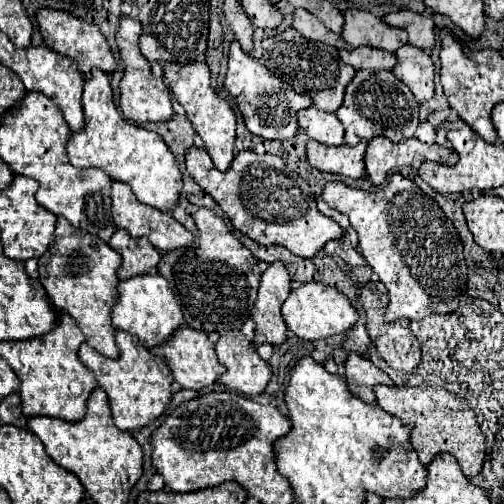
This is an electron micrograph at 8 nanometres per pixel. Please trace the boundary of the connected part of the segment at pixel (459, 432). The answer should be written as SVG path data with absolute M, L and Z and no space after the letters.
M376 386L374 392L378 398L378 406L382 410L390 412L392 416L398 416L402 422L416 424L416 428L410 434L410 444L418 452L418 458L424 466L428 466L436 458L436 454L448 452L460 462L468 478L480 472L486 458L486 438L478 426L472 406L464 398L454 396L444 388L424 388L424 386L414 388Z

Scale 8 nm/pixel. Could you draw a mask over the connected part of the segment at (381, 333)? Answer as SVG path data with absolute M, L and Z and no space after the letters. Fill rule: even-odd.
M382 282L370 283L360 288L360 304L366 312L366 330L378 350L378 356L384 358L388 362L388 366L392 366L394 370L406 370L410 372L412 368L416 368L416 364L420 364L420 344L416 340L416 336L412 336L412 330L402 326L400 322L384 322L384 312L388 306L388 290ZM382 297L382 298L378 298Z

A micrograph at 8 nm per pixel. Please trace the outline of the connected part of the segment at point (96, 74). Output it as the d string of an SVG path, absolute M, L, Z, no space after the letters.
M94 68L92 78L84 84L82 104L86 128L82 132L74 132L66 148L70 162L78 168L100 168L112 180L126 182L136 198L148 206L154 206L162 212L174 210L182 192L182 172L176 164L174 154L166 148L164 140L156 132L134 126L118 114L112 98L112 88L108 86L108 76Z

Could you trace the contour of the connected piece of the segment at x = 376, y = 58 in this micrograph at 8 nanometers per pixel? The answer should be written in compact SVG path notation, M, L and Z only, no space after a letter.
M358 46L352 52L344 50L340 52L340 58L350 64L354 70L392 70L396 66L396 56L392 52L368 48L368 46Z

